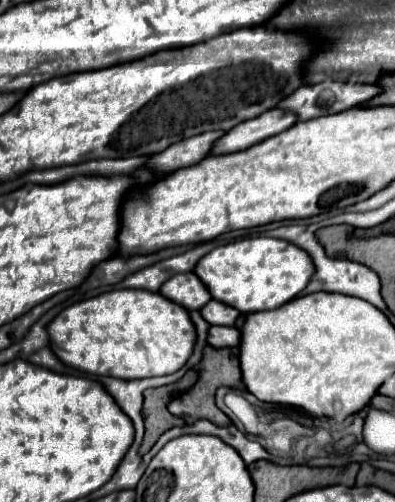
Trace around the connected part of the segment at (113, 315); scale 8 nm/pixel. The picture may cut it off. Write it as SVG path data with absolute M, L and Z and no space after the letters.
M116 289L92 299L72 303L46 325L46 331L50 341L48 347L66 367L98 377L108 375L116 379L146 379L156 375L170 375L188 361L196 341L196 331L188 317L188 311L168 301L160 293L140 289Z

